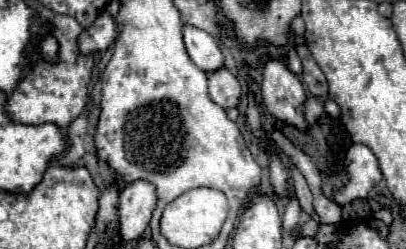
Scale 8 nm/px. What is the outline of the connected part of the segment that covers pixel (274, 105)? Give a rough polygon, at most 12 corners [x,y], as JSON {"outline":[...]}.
{"outline":[[267,61],[261,91],[273,117],[299,131],[307,93],[287,65]]}

